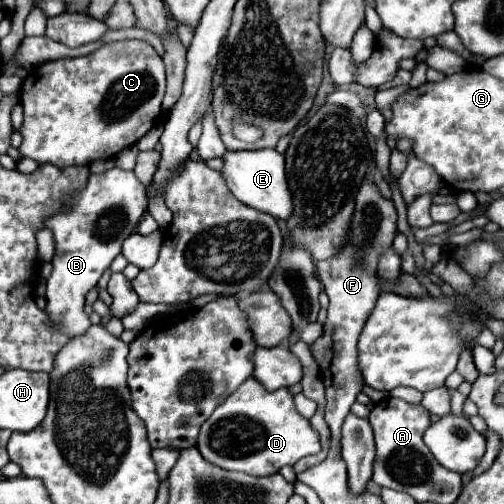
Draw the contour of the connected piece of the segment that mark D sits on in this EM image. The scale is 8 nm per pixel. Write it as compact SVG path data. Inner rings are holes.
M247 378L201 426L197 448L203 458L223 470L269 476L287 464L293 466L297 460L317 454L321 444L319 434L311 428L309 420L297 412L293 394L287 388L267 392L263 386L259 386L259 382L255 382L255 378Z

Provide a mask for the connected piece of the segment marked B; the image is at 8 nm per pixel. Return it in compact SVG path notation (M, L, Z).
M111 168L105 174L91 174L87 188L75 194L67 212L49 218L47 228L55 238L53 274L47 280L47 306L45 312L55 330L67 336L85 334L91 320L85 312L85 296L97 286L105 268L121 254L123 240L133 232L135 224L147 210L147 188L135 178L133 172Z

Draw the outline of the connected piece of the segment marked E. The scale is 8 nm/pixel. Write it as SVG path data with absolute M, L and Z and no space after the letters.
M263 148L263 150L239 150L239 152L231 152L227 150L223 154L223 180L227 182L227 188L231 190L231 194L241 200L247 206L253 206L255 210L273 214L275 218L289 218L293 214L293 198L291 192L287 188L287 180L285 180L285 158L283 154L279 154L273 148Z

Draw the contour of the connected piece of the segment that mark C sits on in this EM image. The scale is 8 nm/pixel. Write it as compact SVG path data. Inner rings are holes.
M123 40L123 42L111 42L111 44L103 44L99 50L81 56L81 58L63 58L63 60L53 60L53 62L45 62L41 66L35 66L31 70L31 74L27 76L27 80L21 82L21 104L23 104L23 124L19 128L23 142L19 146L19 152L23 158L31 158L37 164L53 164L57 168L67 168L67 166L87 166L95 160L107 160L113 158L117 152L121 152L123 148L129 148L133 144L137 144L157 122L157 118L161 116L161 100L165 94L165 66L161 56L155 52L155 48L143 40Z

